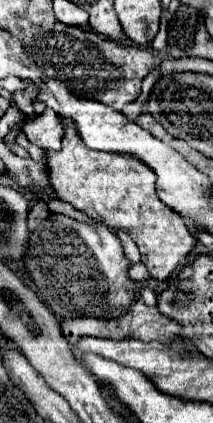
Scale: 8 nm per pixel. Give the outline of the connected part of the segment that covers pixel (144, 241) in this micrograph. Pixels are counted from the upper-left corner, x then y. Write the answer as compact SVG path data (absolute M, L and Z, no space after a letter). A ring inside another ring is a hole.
M62 119L62 125L66 127L62 149L46 151L50 187L54 187L54 195L86 213L90 219L102 221L112 229L126 231L138 245L148 273L160 281L168 279L172 271L186 261L196 239L184 219L156 197L154 171L132 155L114 155L84 147L82 139L78 139L78 131L74 131L74 123L70 123L70 119Z

